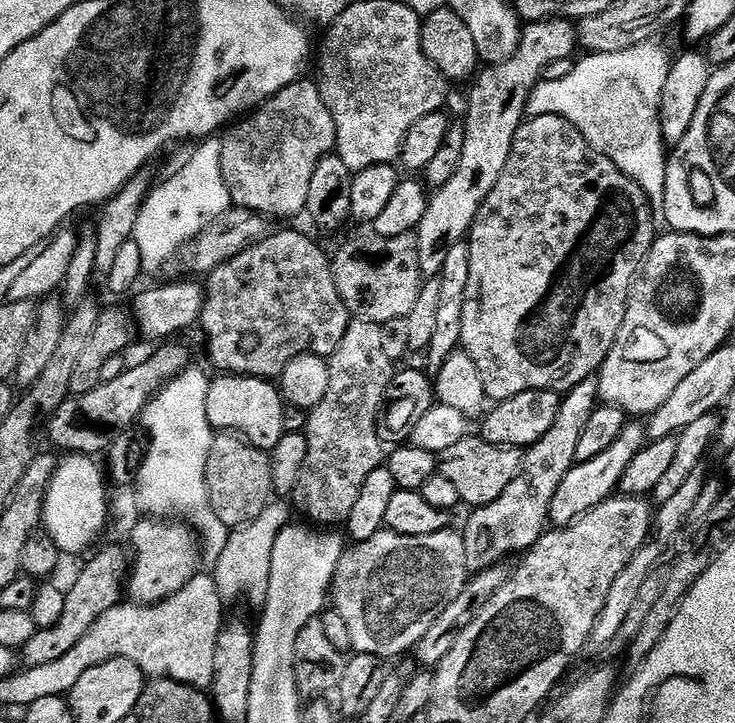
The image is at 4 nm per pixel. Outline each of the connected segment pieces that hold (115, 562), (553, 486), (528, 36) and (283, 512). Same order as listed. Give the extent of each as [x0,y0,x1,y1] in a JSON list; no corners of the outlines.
[[22,548,130,667],[462,378,600,573],[414,16,578,277],[214,502,289,606]]

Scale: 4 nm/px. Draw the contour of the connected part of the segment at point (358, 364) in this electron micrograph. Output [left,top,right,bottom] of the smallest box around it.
[294,318,394,526]

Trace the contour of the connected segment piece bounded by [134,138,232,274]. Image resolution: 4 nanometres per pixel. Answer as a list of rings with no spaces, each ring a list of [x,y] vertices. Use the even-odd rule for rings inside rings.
[[[208,138],[196,148],[196,153],[169,178],[165,184],[157,183],[144,200],[142,210],[138,214],[138,226],[135,239],[142,250],[144,272],[160,272],[172,259],[181,255],[182,249],[191,244],[198,232],[206,230],[220,216],[229,211],[232,199],[226,186],[226,178],[222,174],[222,146],[220,140]]]

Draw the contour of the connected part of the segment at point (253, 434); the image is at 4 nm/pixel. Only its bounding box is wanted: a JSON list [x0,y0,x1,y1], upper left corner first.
[206,374,286,450]

